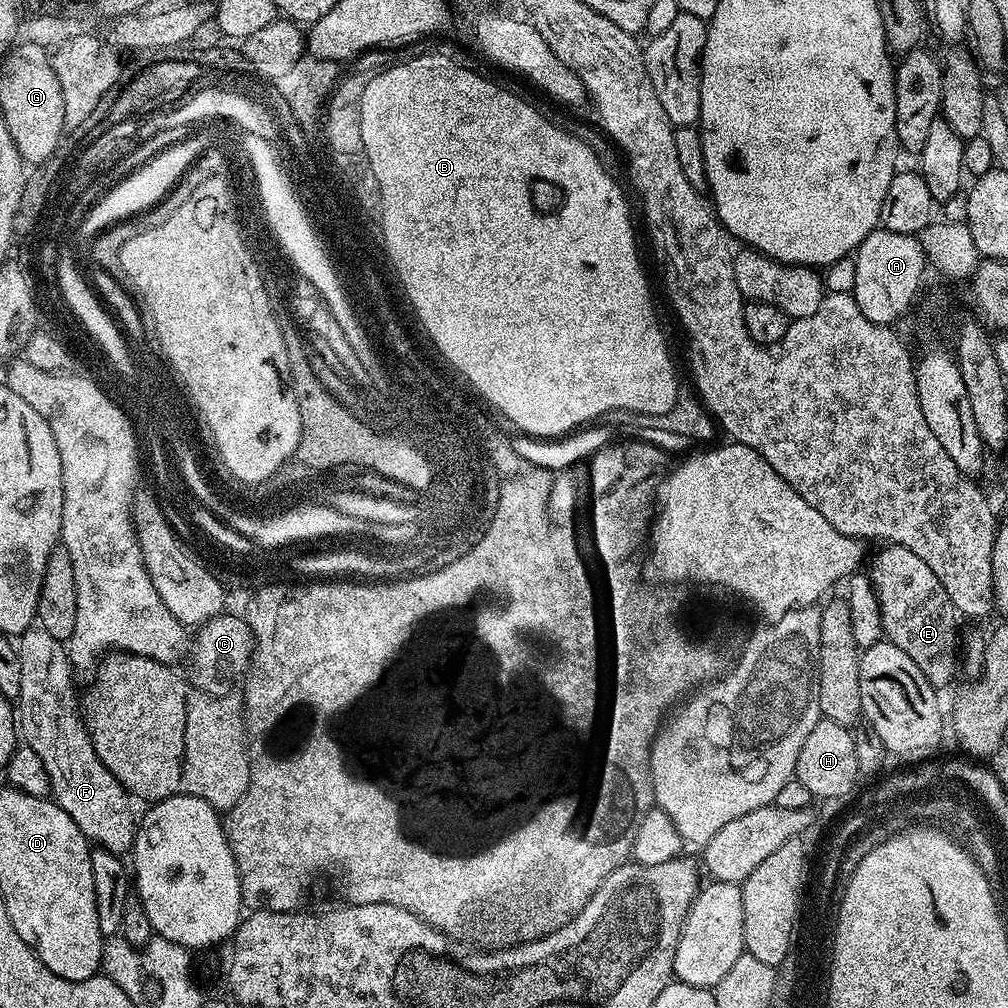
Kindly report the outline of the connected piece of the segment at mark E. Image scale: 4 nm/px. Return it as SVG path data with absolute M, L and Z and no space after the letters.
M885 543L884 548L872 560L872 569L866 572L876 591L880 607L880 621L887 643L898 646L926 674L933 688L943 690L958 672L958 630L956 634L956 607L950 602L950 594L938 582L934 570L906 546Z

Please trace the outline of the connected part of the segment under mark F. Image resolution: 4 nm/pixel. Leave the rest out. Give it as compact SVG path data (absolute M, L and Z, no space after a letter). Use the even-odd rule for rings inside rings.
M33 626L19 637L18 651L22 662L18 732L23 743L32 748L34 754L38 754L38 758L42 758L42 766L46 766L46 774L50 774L51 799L56 801L59 808L66 810L70 818L74 818L74 826L78 826L78 830L82 830L82 834L93 845L117 854L131 853L132 843L136 841L138 816L137 813L132 813L131 802L133 801L130 799L130 793L121 786L118 778L114 778L114 774L110 774L110 770L106 770L106 766L94 750L92 737L88 734L81 709L78 707L76 688L72 685L74 669L68 660L67 647L58 638L50 638L50 634L46 634L43 628Z

